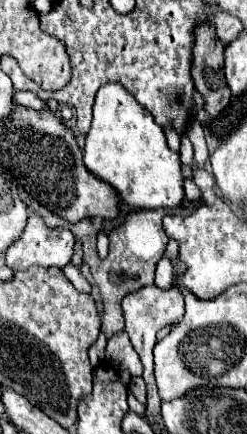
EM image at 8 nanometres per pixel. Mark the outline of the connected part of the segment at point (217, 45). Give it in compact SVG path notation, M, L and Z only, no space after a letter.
M199 24L195 28L191 76L195 88L205 98L205 110L211 116L217 116L229 104L231 96L223 74L223 50L225 44L219 42L211 24Z

